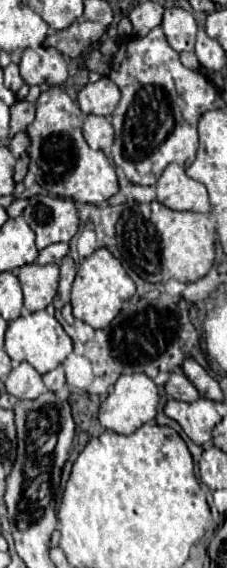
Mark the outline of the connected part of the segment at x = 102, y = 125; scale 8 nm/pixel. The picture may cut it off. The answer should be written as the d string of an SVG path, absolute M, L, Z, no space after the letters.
M87 115L83 121L83 137L91 149L109 149L113 145L113 125L107 117Z

